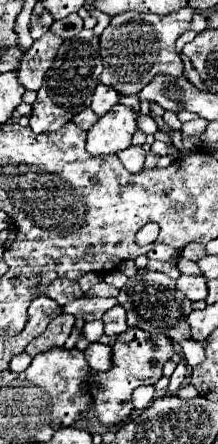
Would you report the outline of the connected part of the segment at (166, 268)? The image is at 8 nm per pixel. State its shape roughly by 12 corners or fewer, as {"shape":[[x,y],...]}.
{"shape":[[151,260],[147,270],[163,272],[175,280],[181,276],[175,264]]}

